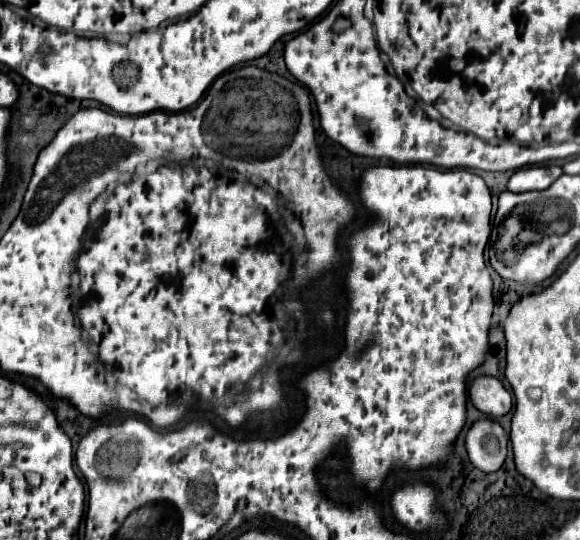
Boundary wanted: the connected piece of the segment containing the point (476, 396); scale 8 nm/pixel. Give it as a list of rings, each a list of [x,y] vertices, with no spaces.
[[[480,375],[472,379],[468,395],[472,405],[488,417],[502,417],[512,407],[512,395],[492,375]]]

